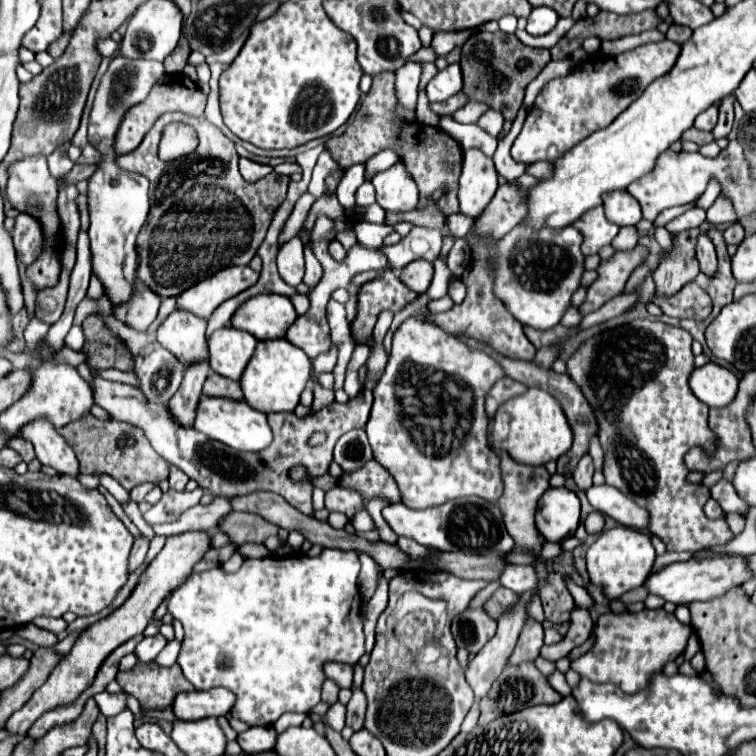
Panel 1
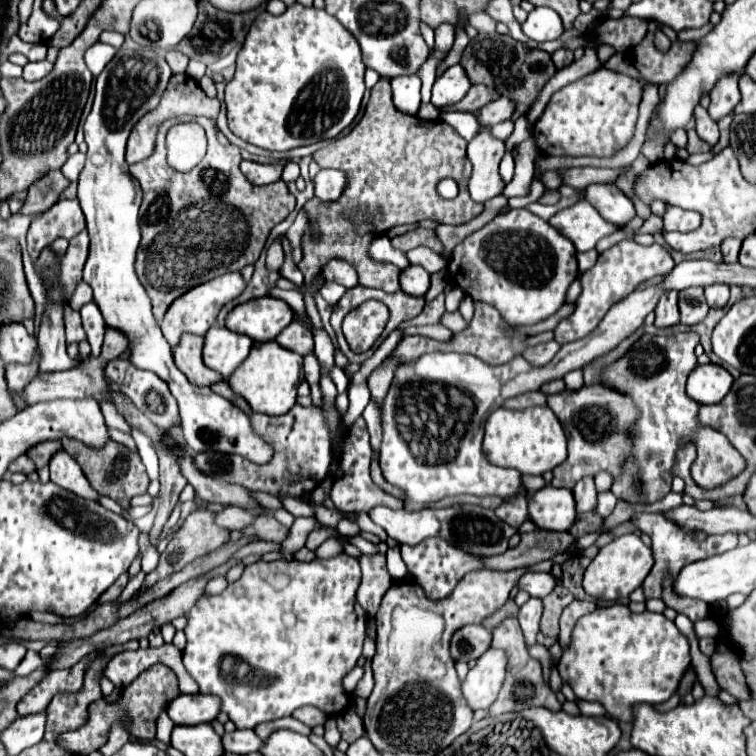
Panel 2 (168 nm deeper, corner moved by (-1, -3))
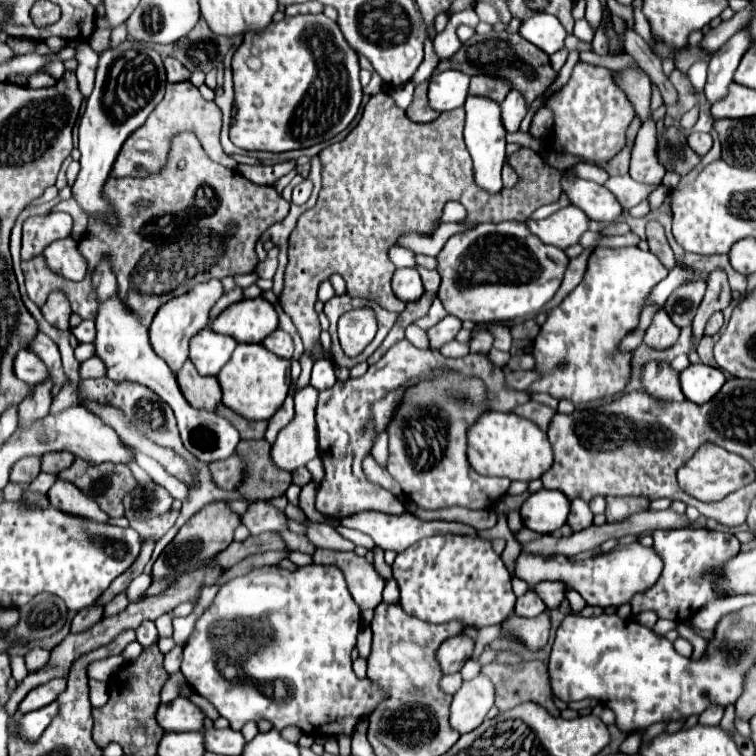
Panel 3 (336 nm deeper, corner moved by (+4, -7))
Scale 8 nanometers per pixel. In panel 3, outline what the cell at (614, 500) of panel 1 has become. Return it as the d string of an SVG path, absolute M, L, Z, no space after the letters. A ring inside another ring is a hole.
M670 529L670 531L654 531L654 551L664 561L664 571L656 585L646 589L644 593L636 593L630 601L632 613L638 615L642 611L656 611L662 619L672 619L676 623L684 623L690 619L690 613L698 611L708 601L720 597L708 581L700 581L700 573L720 565L728 557L738 553L740 541L726 531L708 531L708 529Z

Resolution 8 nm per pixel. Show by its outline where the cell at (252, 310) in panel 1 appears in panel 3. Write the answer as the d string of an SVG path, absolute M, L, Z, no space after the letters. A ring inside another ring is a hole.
M264 297L244 299L224 309L212 321L212 329L234 337L238 343L262 343L278 329L278 313Z

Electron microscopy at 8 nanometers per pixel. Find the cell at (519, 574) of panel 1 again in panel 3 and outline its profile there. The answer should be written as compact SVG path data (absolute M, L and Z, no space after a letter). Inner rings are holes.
M540 581L532 587L532 591L546 603L548 609L560 605L564 599L564 583L562 581Z

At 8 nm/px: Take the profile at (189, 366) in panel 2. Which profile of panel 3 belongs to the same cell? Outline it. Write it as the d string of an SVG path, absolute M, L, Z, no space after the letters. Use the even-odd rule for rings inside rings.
M186 359L182 369L176 373L176 377L178 377L178 385L190 405L196 405L198 409L216 409L216 405L222 399L218 379L202 377L190 359Z

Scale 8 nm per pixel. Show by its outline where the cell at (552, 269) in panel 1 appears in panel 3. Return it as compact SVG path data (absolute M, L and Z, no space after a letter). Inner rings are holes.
M502 221L502 223L482 223L476 229L462 231L452 235L442 253L438 255L438 273L442 275L442 285L438 291L438 299L444 309L458 319L468 319L472 323L484 321L518 321L530 315L536 315L558 291L564 271L568 267L568 255L558 247L542 243L532 231L528 231L526 223L520 221Z

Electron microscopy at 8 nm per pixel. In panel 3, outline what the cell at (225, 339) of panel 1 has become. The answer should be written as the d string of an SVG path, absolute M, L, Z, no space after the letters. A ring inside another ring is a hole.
M206 327L192 339L190 359L202 375L218 375L220 369L230 361L236 347L236 339Z

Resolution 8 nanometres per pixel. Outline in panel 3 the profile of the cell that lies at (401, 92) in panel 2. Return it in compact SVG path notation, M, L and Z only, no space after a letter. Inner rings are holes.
M408 81L408 83L400 85L400 87L394 87L394 89L390 91L392 99L396 101L396 105L398 105L400 109L406 109L406 107L412 103L412 93L414 93L414 83L412 83L412 81Z

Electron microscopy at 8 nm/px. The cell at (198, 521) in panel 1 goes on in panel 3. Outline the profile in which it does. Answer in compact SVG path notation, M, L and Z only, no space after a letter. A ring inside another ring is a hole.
M264 501L252 503L248 507L248 511L238 515L238 517L240 517L240 523L248 527L250 535L260 535L264 531L284 531L286 529L286 525L284 525L286 515L282 511L278 511L276 507L264 503Z

